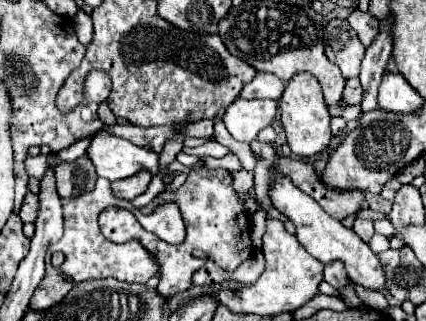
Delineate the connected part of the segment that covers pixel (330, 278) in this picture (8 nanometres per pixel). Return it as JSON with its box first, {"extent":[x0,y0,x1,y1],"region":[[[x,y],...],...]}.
{"extent":[325,261,353,289],"region":[[[339,261],[331,263],[331,265],[325,265],[325,281],[329,285],[333,285],[335,289],[341,289],[341,287],[347,287],[351,285],[353,281],[347,277],[347,271],[345,271],[345,265],[341,265]]]}

